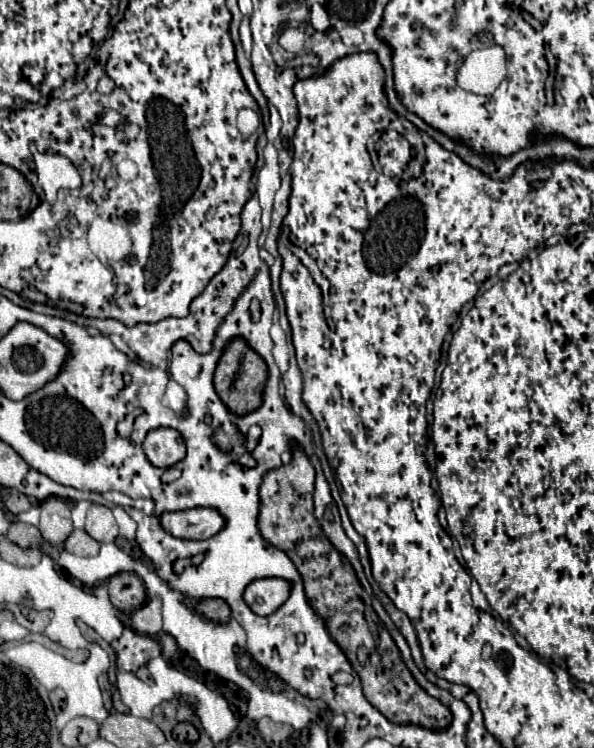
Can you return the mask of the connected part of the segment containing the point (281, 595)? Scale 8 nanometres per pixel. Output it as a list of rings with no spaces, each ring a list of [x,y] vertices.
[[[256,579],[246,587],[244,601],[256,615],[270,615],[290,597],[290,589],[286,579]]]

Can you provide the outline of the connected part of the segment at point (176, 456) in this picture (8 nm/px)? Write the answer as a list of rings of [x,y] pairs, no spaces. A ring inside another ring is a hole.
[[[154,429],[144,439],[144,453],[154,467],[168,469],[186,455],[186,447],[178,431]]]

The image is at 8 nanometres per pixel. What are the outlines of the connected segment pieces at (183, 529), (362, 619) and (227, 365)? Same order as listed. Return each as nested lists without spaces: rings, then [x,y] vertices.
[[[212,507],[164,513],[160,517],[160,523],[170,535],[178,539],[210,539],[226,525],[220,511]]]
[[[302,451],[292,453],[292,461],[270,471],[260,485],[260,517],[262,537],[280,547],[304,581],[310,605],[324,619],[332,639],[344,649],[354,671],[360,675],[366,699],[392,723],[418,725],[430,731],[444,731],[452,723],[452,713],[438,699],[430,697],[412,677],[400,659],[400,651],[370,605],[370,595],[360,585],[350,561],[340,555],[322,533],[312,505],[314,467]]]
[[[234,339],[226,347],[226,351],[216,367],[214,387],[216,387],[216,393],[222,399],[222,403],[234,415],[248,415],[262,405],[262,391],[266,387],[266,377],[268,377],[268,371],[266,371],[264,359],[258,353],[254,353],[242,339]]]

